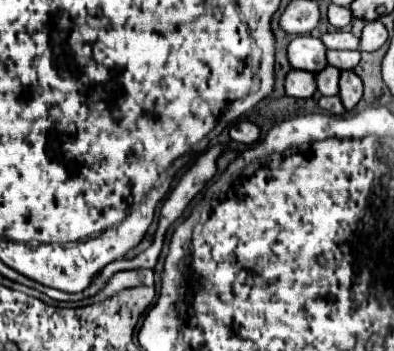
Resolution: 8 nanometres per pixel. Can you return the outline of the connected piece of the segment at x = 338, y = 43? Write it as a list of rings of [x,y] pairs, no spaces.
[[[331,31],[321,35],[321,41],[327,49],[357,49],[359,39],[347,31]]]

